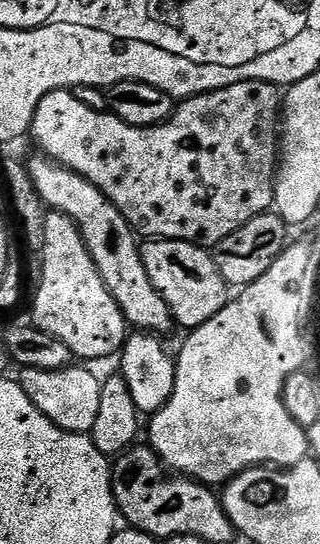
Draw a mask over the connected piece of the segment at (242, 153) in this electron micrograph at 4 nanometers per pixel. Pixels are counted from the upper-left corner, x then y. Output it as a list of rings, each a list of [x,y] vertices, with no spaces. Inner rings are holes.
[[[268,81],[233,83],[224,89],[214,89],[211,93],[199,93],[195,97],[180,100],[176,104],[171,118],[159,125],[147,125],[144,129],[125,123],[110,111],[106,113],[93,111],[93,107],[85,107],[85,103],[81,103],[81,99],[77,99],[72,90],[58,89],[45,95],[45,99],[41,99],[41,103],[37,103],[37,111],[33,115],[29,133],[30,136],[35,136],[35,141],[39,144],[38,152],[42,156],[50,157],[55,164],[63,165],[69,171],[81,175],[89,183],[93,183],[93,187],[97,187],[97,191],[104,193],[117,207],[117,211],[121,211],[121,215],[125,215],[125,219],[131,224],[131,228],[135,230],[136,234],[147,239],[188,241],[194,245],[213,247],[217,243],[221,243],[221,239],[233,235],[233,231],[245,227],[245,223],[249,223],[249,219],[268,212],[274,206],[275,171],[281,152],[281,89],[280,86],[270,85]]]

